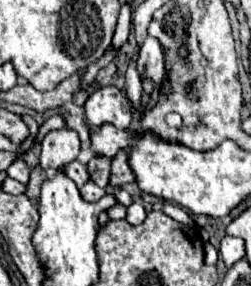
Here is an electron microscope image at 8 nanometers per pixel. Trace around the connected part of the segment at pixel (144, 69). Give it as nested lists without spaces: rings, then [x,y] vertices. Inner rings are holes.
[[[148,36],[144,40],[140,48],[140,58],[138,58],[138,72],[140,76],[150,78],[156,84],[166,78],[166,56],[158,38]]]

